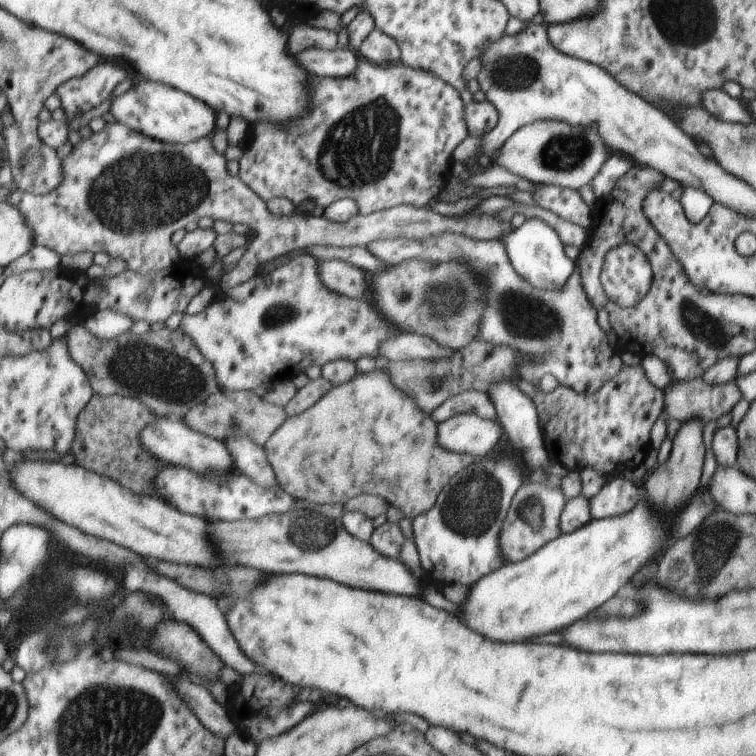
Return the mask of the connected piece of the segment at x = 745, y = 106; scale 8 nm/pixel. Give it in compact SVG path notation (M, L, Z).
M720 88L709 90L702 96L704 108L726 122L748 124L755 120L750 105L741 99L730 98Z

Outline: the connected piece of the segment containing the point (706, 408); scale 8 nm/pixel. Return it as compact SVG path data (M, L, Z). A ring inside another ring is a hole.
M682 380L668 385L666 389L665 414L681 423L688 420L701 420L705 425L711 420L716 422L734 408L741 389L735 381L726 384L708 384L705 380Z

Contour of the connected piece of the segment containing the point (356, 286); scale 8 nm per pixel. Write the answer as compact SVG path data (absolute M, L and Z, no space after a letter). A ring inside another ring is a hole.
M321 260L318 265L321 268L322 281L334 292L350 298L369 298L370 293L362 269L342 260Z

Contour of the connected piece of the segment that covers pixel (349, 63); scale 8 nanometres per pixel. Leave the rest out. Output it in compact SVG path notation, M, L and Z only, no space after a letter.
M310 48L304 50L302 56L302 64L306 64L306 68L310 68L310 72L314 72L316 76L338 76L348 78L354 76L360 56L352 48L335 48L334 50L318 50L318 48Z

